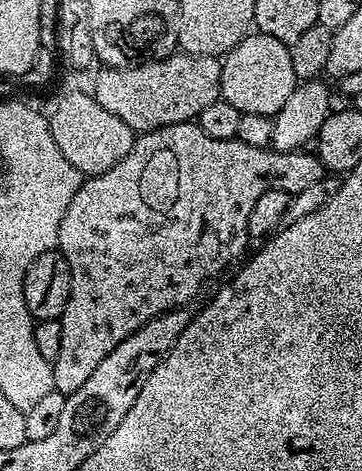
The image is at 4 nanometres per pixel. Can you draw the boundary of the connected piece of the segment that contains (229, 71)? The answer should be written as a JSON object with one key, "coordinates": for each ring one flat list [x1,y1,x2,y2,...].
{"coordinates":[[260,33,246,35,230,49,221,64,221,98,231,101,231,105,235,105,235,109,239,109,243,115,247,113,259,113,270,117,276,115,283,101,291,97,291,93,297,86,299,80,295,69,291,69,291,53,288,46,270,35]]}

